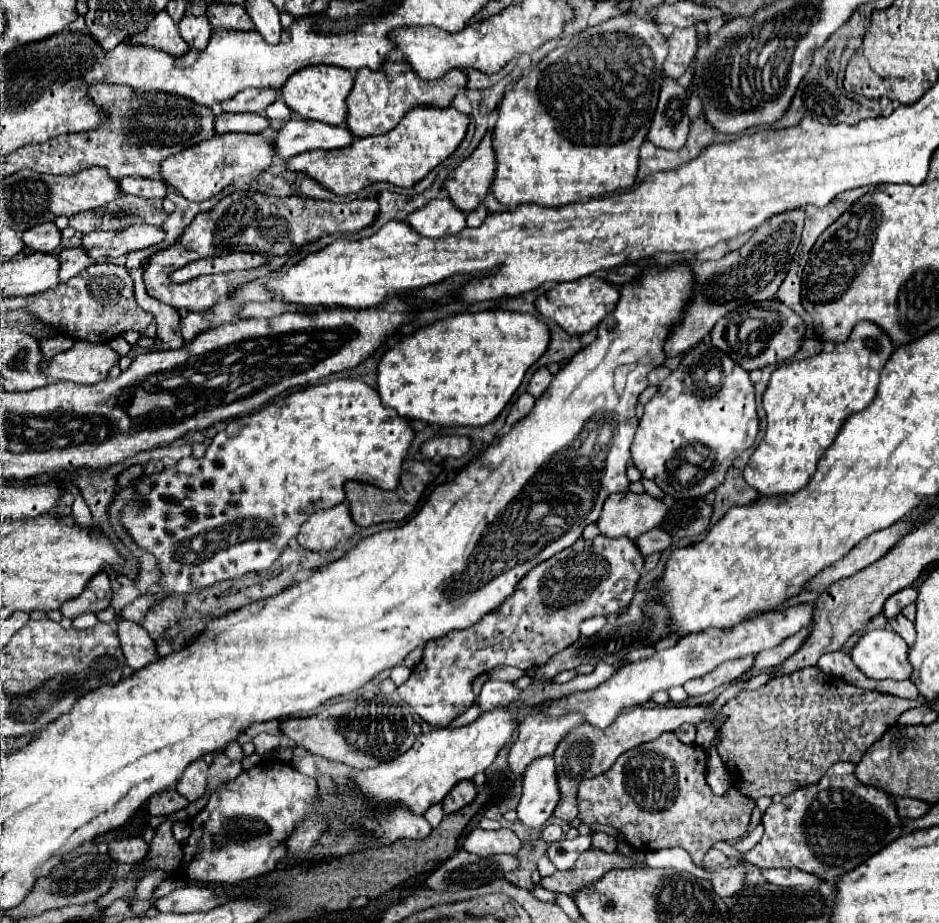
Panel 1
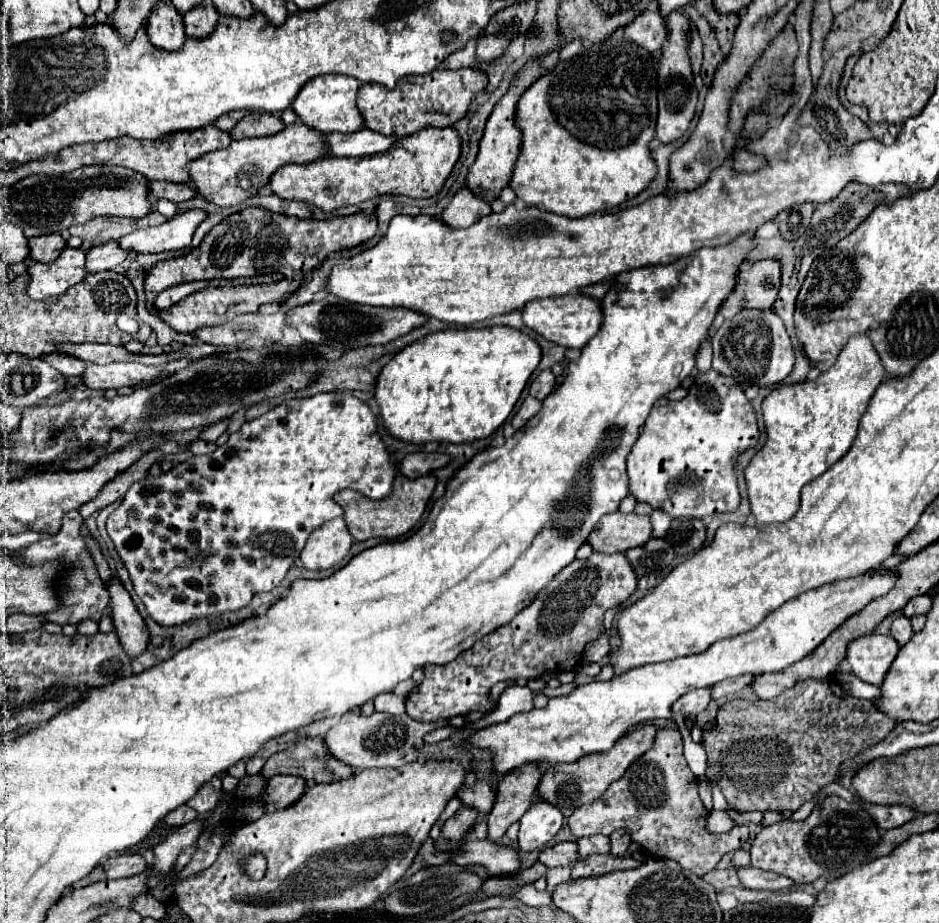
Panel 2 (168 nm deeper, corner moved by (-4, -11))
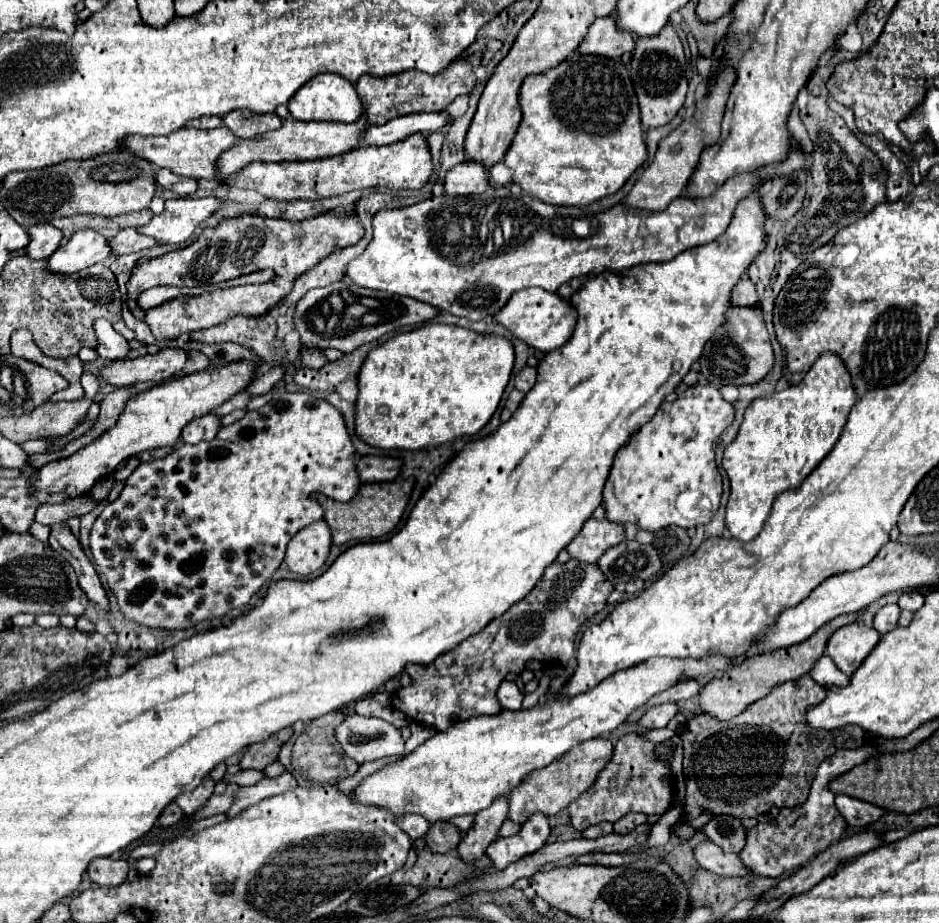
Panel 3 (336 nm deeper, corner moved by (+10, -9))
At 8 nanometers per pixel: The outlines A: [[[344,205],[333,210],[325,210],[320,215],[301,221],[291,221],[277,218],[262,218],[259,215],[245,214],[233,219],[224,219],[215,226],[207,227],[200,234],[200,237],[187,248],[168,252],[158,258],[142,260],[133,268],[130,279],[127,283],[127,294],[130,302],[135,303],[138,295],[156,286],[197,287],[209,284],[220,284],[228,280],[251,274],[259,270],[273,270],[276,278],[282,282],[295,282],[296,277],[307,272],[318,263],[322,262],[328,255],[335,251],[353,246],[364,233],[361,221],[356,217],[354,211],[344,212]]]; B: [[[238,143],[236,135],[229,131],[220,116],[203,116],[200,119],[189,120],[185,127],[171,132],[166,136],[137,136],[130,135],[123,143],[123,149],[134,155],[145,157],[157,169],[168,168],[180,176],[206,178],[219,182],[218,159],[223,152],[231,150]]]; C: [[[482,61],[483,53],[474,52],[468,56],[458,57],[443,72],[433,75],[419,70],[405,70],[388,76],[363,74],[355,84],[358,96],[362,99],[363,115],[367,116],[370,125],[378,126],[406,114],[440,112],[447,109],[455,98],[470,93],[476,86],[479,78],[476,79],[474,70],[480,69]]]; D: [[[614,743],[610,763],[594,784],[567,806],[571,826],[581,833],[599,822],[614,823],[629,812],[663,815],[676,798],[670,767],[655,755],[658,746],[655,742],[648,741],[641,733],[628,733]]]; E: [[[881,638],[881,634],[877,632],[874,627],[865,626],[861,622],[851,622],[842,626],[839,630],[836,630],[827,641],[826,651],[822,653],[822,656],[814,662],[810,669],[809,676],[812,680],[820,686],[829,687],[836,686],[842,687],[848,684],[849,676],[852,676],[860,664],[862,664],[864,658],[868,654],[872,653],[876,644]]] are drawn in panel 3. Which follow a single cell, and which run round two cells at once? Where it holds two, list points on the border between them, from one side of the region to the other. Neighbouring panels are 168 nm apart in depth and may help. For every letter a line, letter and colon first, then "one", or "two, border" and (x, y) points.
A: one
B: two, border (222, 124), (207, 129), (184, 127)
C: one
D: one
E: two, border (826, 652), (826, 655), (833, 663), (848, 677)

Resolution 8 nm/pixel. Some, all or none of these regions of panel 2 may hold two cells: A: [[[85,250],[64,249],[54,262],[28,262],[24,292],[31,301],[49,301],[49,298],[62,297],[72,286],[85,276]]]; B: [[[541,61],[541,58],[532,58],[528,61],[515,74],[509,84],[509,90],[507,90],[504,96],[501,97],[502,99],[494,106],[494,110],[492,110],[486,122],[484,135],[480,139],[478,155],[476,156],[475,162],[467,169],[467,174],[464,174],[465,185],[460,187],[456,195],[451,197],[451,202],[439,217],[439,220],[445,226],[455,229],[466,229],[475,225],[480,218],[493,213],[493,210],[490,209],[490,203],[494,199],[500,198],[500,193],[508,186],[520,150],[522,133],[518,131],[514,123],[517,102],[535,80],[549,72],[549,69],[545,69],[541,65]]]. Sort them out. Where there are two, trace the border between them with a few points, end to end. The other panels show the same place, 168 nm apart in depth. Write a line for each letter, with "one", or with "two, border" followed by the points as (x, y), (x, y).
A: one
B: two, border (463, 187), (476, 195), (489, 203)

